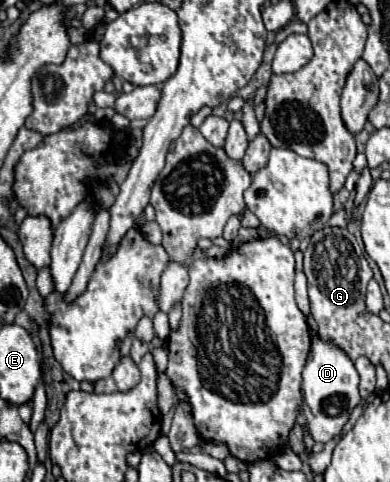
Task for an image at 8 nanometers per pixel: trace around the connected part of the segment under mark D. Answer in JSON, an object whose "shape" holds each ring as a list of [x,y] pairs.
{"shape":[[[314,336],[302,378],[304,378],[302,380],[302,396],[304,396],[306,422],[310,426],[312,438],[316,442],[326,444],[328,440],[332,440],[334,436],[340,434],[350,412],[362,400],[358,394],[358,372],[356,372],[352,360],[338,346]]]}

